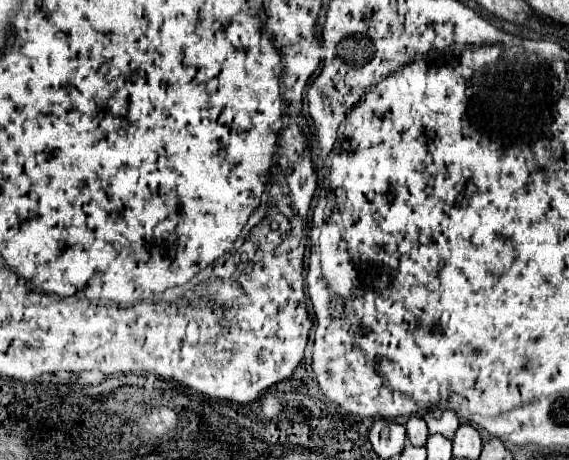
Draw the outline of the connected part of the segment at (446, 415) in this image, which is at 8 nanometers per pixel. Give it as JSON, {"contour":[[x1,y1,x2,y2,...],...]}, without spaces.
{"contour":[[435,409,435,411,425,413,423,419,427,421,427,427,429,427,431,435,439,433,439,435,443,435,447,439,453,439,457,427,461,425,455,411,439,411,439,409]]}

